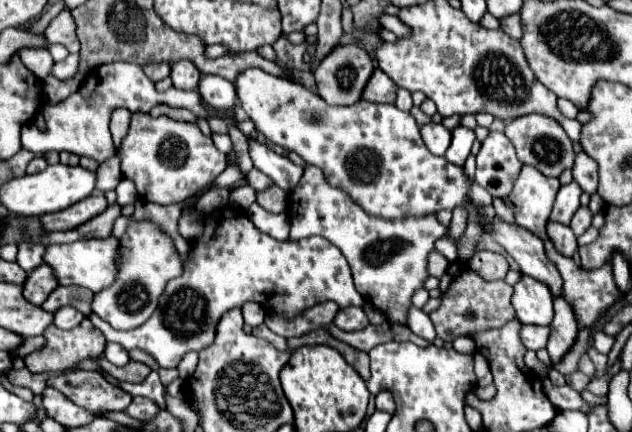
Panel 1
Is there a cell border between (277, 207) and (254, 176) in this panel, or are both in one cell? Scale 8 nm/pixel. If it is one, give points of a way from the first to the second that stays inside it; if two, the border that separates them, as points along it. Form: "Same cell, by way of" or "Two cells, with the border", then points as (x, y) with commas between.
Two cells, with the border (256, 192), (266, 191), (267, 189), (269, 189), (269, 187), (272, 187), (274, 184)

